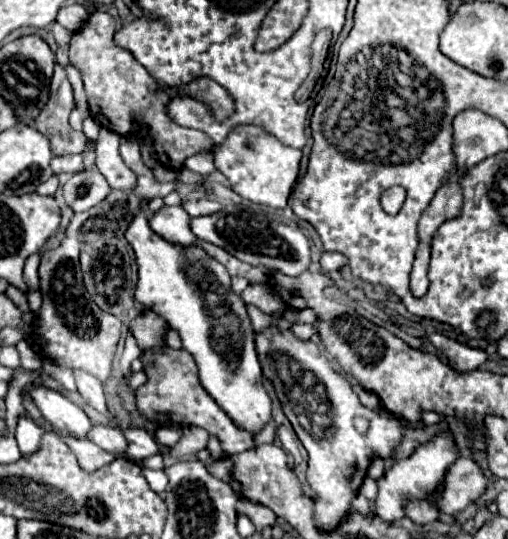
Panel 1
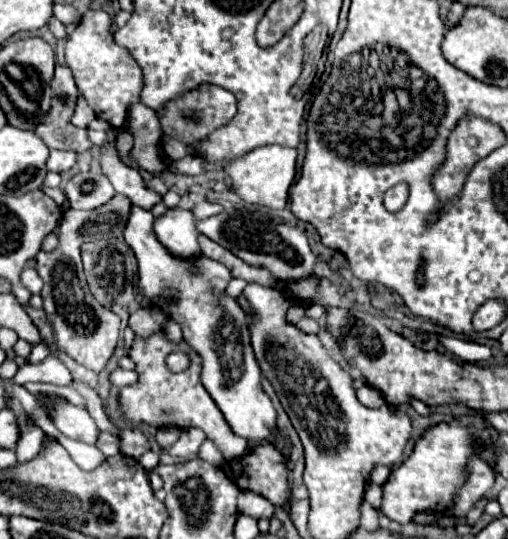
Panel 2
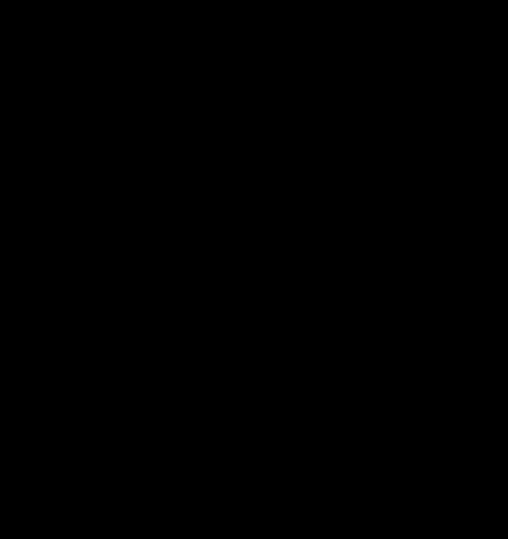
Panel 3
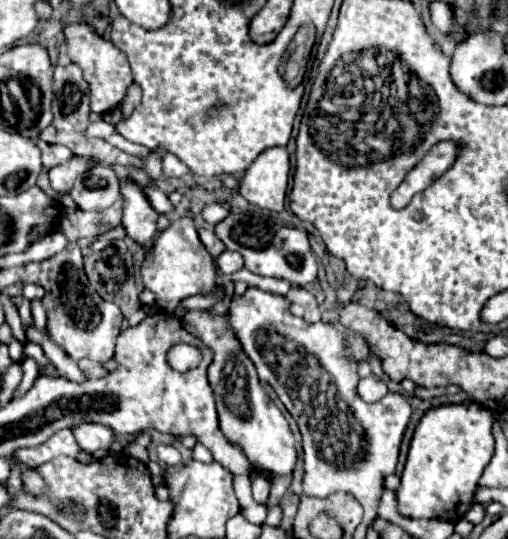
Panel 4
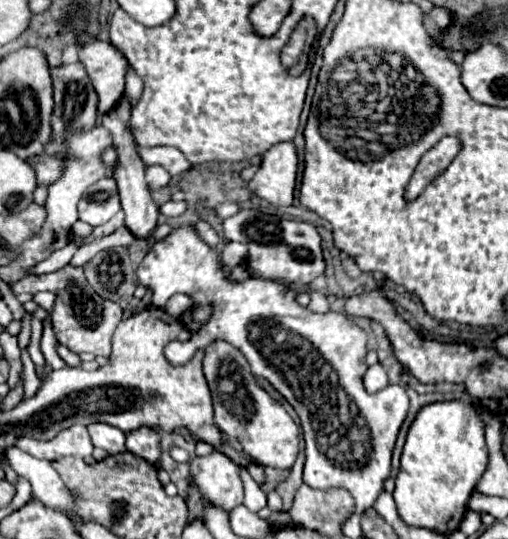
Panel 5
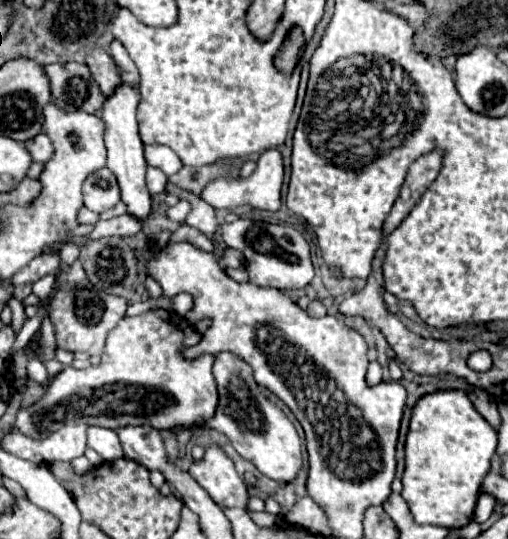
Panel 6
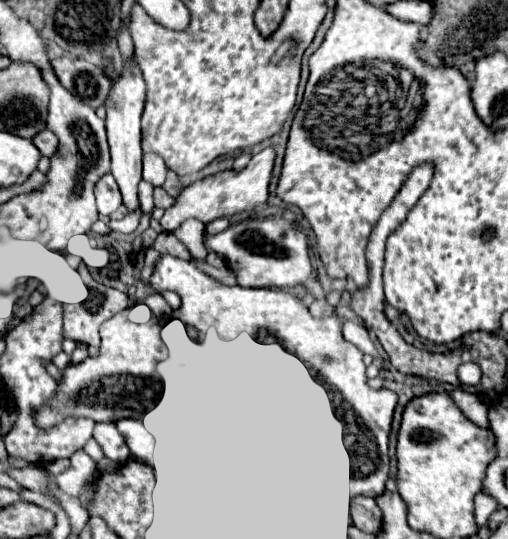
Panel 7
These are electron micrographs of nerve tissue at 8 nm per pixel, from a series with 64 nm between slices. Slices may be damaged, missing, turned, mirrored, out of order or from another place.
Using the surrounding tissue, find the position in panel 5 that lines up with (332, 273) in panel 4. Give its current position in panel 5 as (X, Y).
(342, 266)

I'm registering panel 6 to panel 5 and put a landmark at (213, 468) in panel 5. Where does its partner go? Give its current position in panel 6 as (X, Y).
(209, 472)

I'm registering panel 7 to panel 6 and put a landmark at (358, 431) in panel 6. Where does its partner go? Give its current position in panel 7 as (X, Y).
(352, 429)

